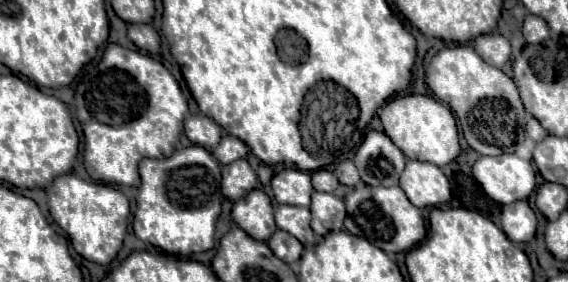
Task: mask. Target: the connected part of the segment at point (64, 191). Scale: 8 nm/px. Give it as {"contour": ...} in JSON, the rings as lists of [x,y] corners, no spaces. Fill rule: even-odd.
{"contour":[[[61,174],[47,190],[47,198],[51,216],[69,234],[73,248],[83,258],[97,264],[109,264],[117,256],[129,218],[129,202],[117,188],[87,182],[77,174]]]}

